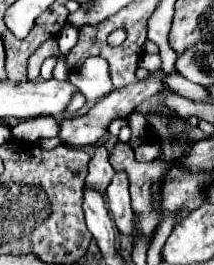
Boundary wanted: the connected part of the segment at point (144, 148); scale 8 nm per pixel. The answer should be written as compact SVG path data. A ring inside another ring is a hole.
M145 143L145 145L139 145L137 149L135 149L135 159L137 161L153 161L155 157L157 157L157 153L159 153L159 145L157 143Z

